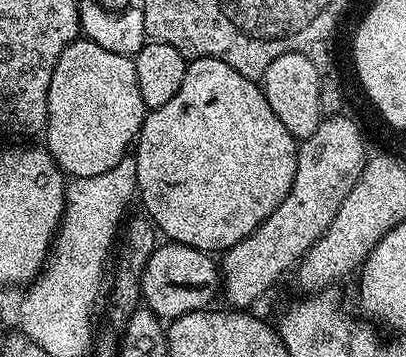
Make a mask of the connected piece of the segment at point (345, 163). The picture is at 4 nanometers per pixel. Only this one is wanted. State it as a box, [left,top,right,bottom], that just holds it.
[219,114,367,310]

